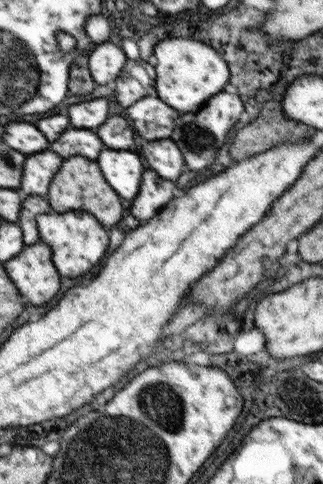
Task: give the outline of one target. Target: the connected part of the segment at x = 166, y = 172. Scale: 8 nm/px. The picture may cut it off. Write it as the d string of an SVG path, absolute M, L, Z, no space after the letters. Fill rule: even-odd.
M159 140L159 142L149 142L143 148L143 156L161 178L176 181L185 168L186 162L181 150L173 140Z

